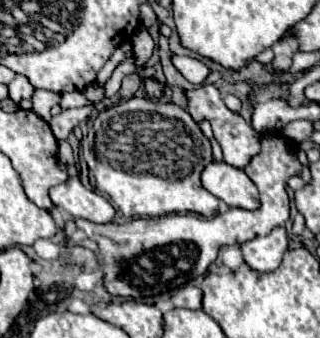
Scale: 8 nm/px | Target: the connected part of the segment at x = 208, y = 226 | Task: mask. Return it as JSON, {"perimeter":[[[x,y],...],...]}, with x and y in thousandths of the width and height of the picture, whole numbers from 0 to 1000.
{"perimeter":[[[866,399],[822,411],[822,441],[803,464],[784,470],[784,488],[772,488],[766,512],[803,547],[816,577],[816,612],[803,624],[716,618],[709,630],[684,630],[666,648],[534,630],[478,648],[416,648],[384,666],[303,666],[266,648],[241,648],[241,672],[259,678],[266,695],[309,731],[322,843],[341,873],[409,879],[434,891],[453,879],[541,867],[609,820],[634,814],[697,725],[766,719],[784,713],[784,701],[834,695],[853,672],[891,666],[903,648],[903,577],[891,565],[897,530],[941,518],[941,482],[916,459],[909,417],[891,405],[866,411]]]}

